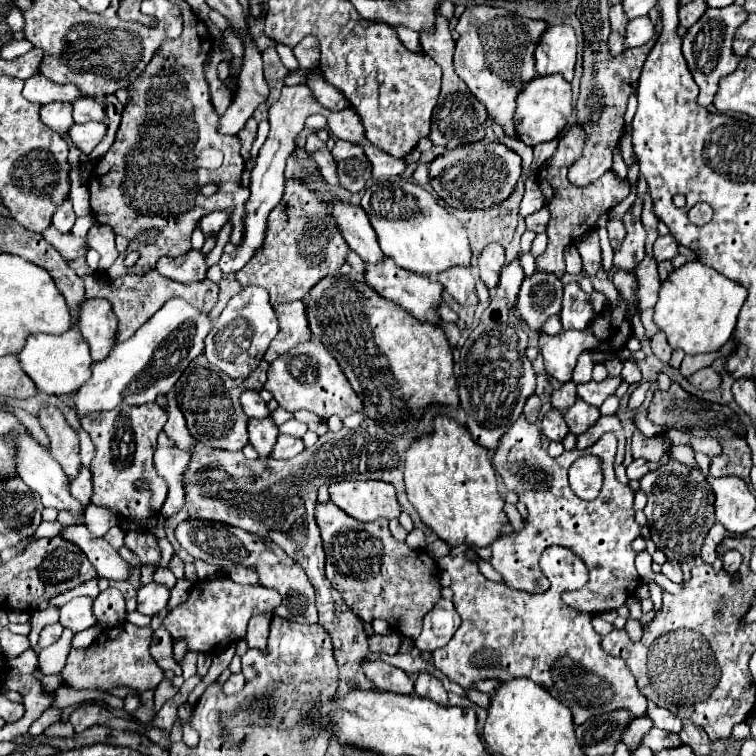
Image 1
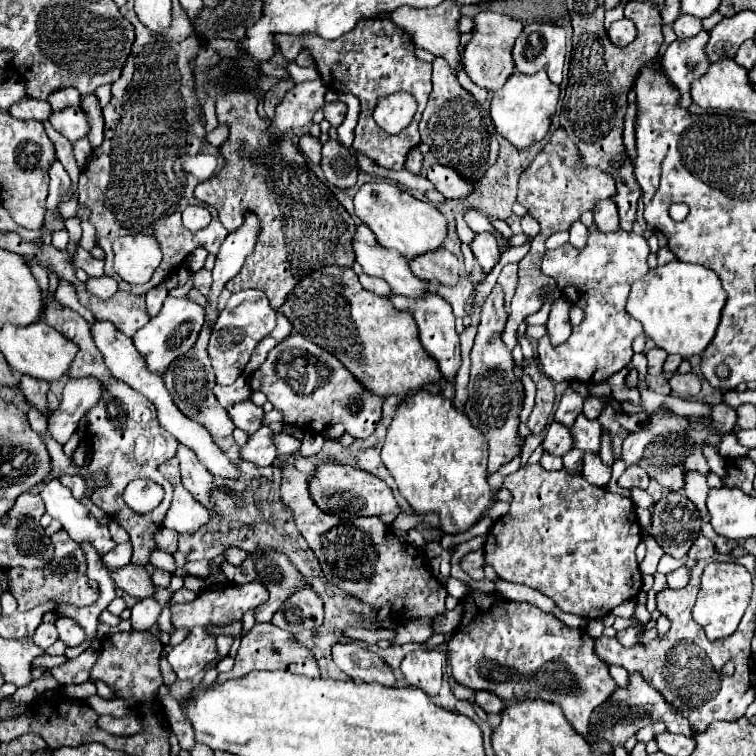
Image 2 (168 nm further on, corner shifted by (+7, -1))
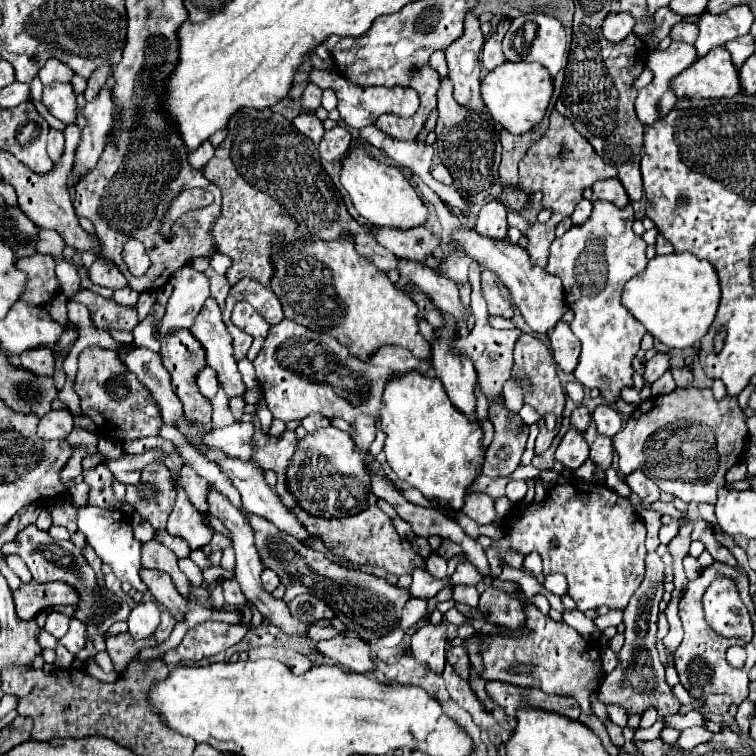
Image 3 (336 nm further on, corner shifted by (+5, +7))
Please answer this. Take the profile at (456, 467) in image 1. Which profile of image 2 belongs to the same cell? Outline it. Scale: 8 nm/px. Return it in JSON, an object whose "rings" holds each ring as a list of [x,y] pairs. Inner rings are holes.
{"rings":[[[417,390],[411,402],[405,400],[397,406],[387,428],[381,460],[411,508],[417,514],[441,514],[441,528],[447,534],[469,530],[489,508],[487,440],[463,412],[441,394]]]}

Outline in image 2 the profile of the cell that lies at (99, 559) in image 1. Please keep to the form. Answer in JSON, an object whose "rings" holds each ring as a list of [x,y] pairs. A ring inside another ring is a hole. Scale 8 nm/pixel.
{"rings":[[[127,564],[125,568],[113,570],[109,574],[119,588],[123,588],[127,594],[131,594],[139,600],[155,596],[155,586],[151,582],[151,574],[137,564]]]}

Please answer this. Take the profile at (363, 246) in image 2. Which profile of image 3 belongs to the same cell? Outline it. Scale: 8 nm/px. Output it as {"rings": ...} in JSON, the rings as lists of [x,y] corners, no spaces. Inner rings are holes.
{"rings":[[[399,260],[397,270],[405,282],[411,282],[417,290],[425,292],[439,310],[453,314],[457,320],[461,320],[463,316],[467,318],[471,314],[471,312],[463,312],[457,284],[441,276],[437,268],[427,268],[411,260]]]}

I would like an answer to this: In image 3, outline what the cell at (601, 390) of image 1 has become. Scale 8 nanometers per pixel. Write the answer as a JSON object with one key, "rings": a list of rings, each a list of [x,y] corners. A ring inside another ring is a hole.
{"rings":[[[609,404],[597,406],[595,412],[593,412],[593,420],[595,420],[599,432],[603,432],[611,438],[621,430],[621,414]]]}

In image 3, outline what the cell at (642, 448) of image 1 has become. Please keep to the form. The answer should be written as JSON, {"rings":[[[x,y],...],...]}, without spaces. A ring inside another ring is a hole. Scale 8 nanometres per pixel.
{"rings":[[[675,388],[669,394],[649,398],[641,406],[651,406],[647,410],[639,410],[633,414],[625,428],[613,436],[613,448],[619,454],[619,470],[623,474],[631,474],[633,470],[643,470],[647,476],[655,480],[655,484],[683,502],[709,502],[715,504],[717,490],[725,486],[725,472],[741,460],[745,442],[747,442],[747,426],[745,414],[737,406],[735,396],[725,396],[723,400],[715,400],[709,388]]]}

